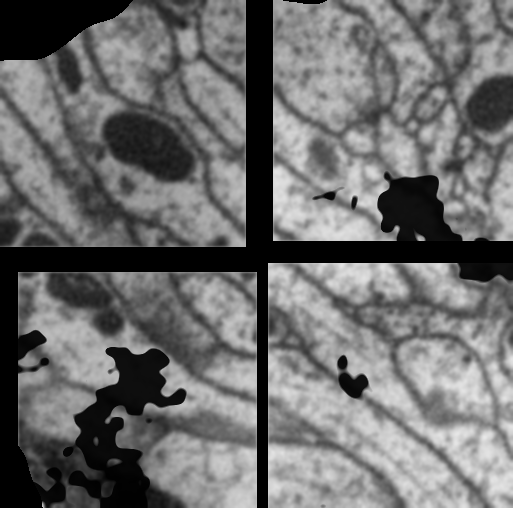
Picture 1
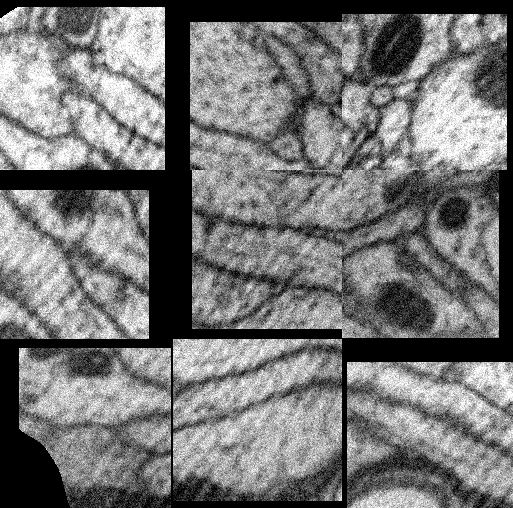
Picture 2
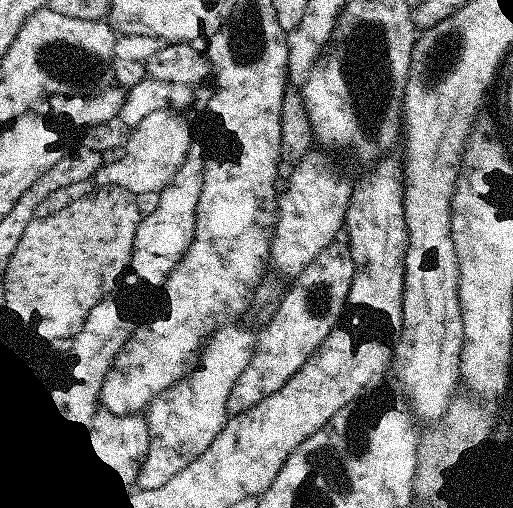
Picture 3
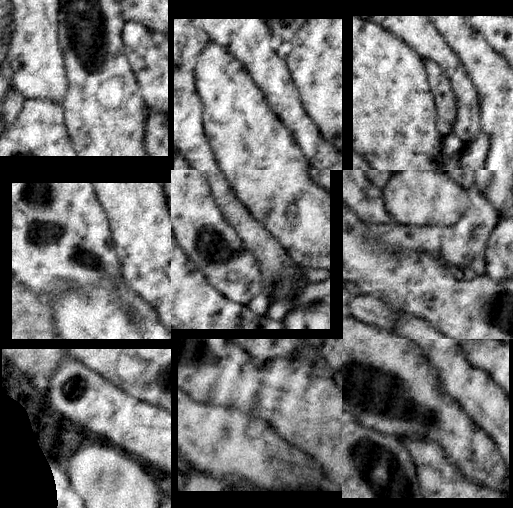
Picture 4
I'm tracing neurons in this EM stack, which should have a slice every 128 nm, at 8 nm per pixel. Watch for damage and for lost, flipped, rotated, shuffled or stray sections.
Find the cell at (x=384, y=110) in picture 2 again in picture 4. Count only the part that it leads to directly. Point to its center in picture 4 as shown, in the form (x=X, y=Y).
(x=505, y=251)

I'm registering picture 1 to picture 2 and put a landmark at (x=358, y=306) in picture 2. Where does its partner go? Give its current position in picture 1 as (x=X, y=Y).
(x=383, y=399)

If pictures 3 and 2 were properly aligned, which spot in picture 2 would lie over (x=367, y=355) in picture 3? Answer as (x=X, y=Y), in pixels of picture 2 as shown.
(x=155, y=371)

